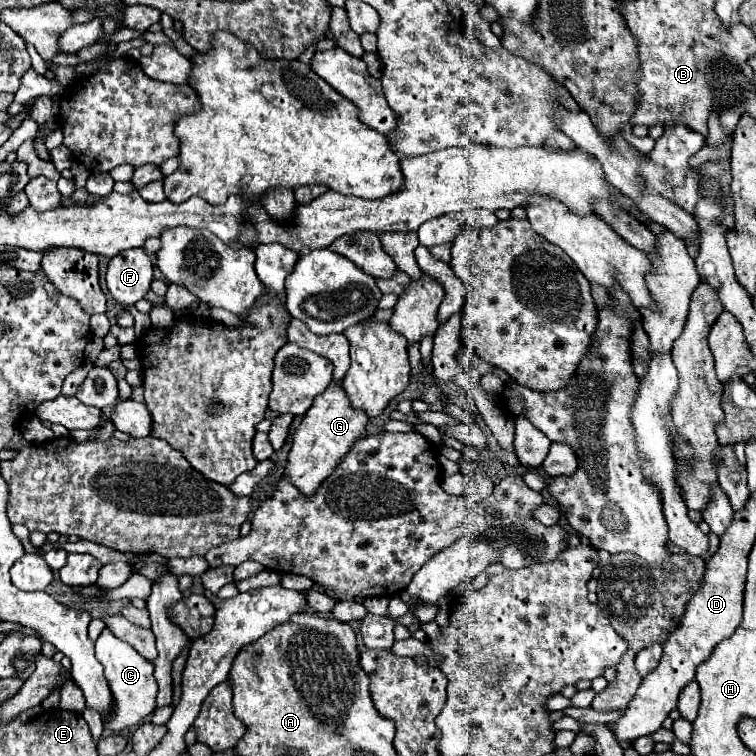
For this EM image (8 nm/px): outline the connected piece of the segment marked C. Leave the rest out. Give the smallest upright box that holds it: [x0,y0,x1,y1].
[96,627,158,731]

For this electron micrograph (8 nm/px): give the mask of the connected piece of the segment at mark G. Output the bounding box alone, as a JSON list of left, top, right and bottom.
[286,385,366,497]

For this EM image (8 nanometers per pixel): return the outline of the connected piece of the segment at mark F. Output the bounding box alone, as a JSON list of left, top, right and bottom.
[106,249,152,309]

